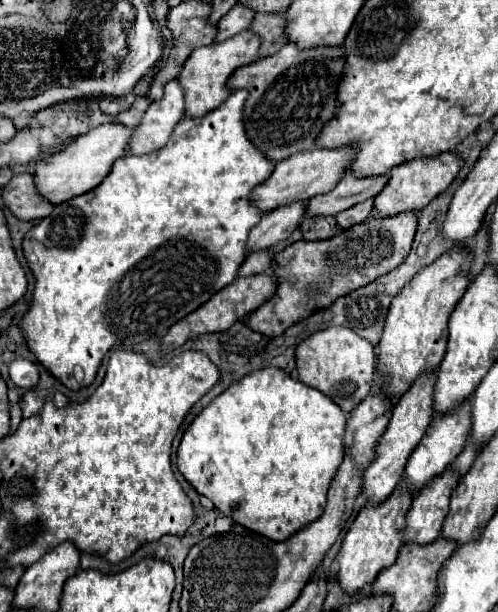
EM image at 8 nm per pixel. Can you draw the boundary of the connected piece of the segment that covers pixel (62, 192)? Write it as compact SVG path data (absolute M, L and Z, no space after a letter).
M108 123L108 125L100 125L100 127L90 129L88 133L80 135L64 151L58 151L54 155L40 159L34 169L34 183L36 183L38 195L42 195L42 199L46 199L48 203L58 205L72 197L92 191L110 173L112 163L118 157L126 155L126 145L128 145L130 137L132 137L130 127Z

